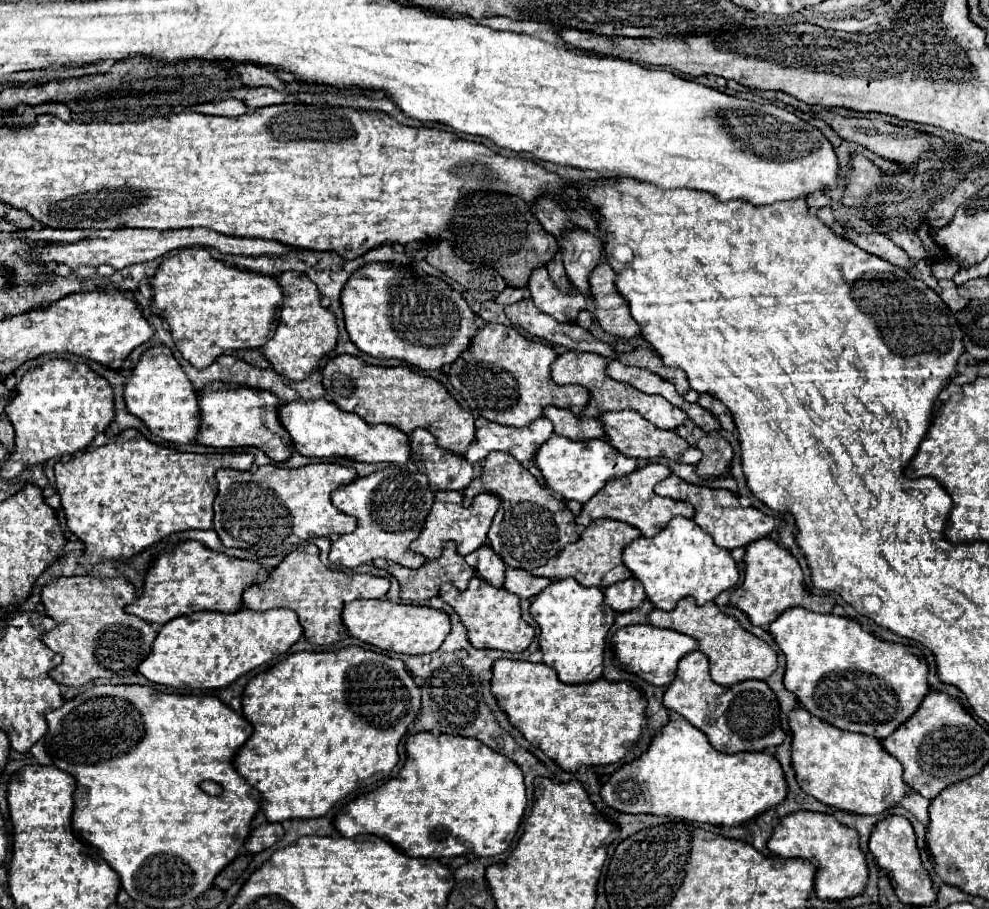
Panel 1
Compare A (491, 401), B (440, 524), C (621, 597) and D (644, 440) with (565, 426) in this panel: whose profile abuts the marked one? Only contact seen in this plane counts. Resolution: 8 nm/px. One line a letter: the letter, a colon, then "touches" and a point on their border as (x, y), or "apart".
A: touches (561, 407)
B: apart
C: apart
D: touches (603, 427)

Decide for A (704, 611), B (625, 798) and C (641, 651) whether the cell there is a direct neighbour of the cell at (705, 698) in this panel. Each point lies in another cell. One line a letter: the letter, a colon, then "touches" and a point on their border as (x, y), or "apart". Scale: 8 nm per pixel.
A: touches (724, 684)
B: touches (710, 741)
C: touches (678, 664)

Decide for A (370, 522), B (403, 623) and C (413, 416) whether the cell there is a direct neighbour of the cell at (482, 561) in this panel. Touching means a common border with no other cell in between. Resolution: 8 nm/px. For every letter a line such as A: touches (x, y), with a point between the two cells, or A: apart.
A: apart
B: apart
C: apart

